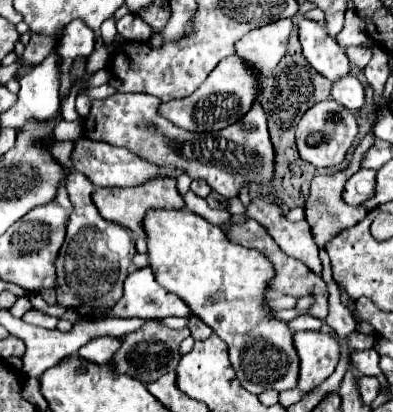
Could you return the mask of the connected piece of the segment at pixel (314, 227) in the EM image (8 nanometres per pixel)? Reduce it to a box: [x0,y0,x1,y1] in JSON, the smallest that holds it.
[305,136,373,247]

